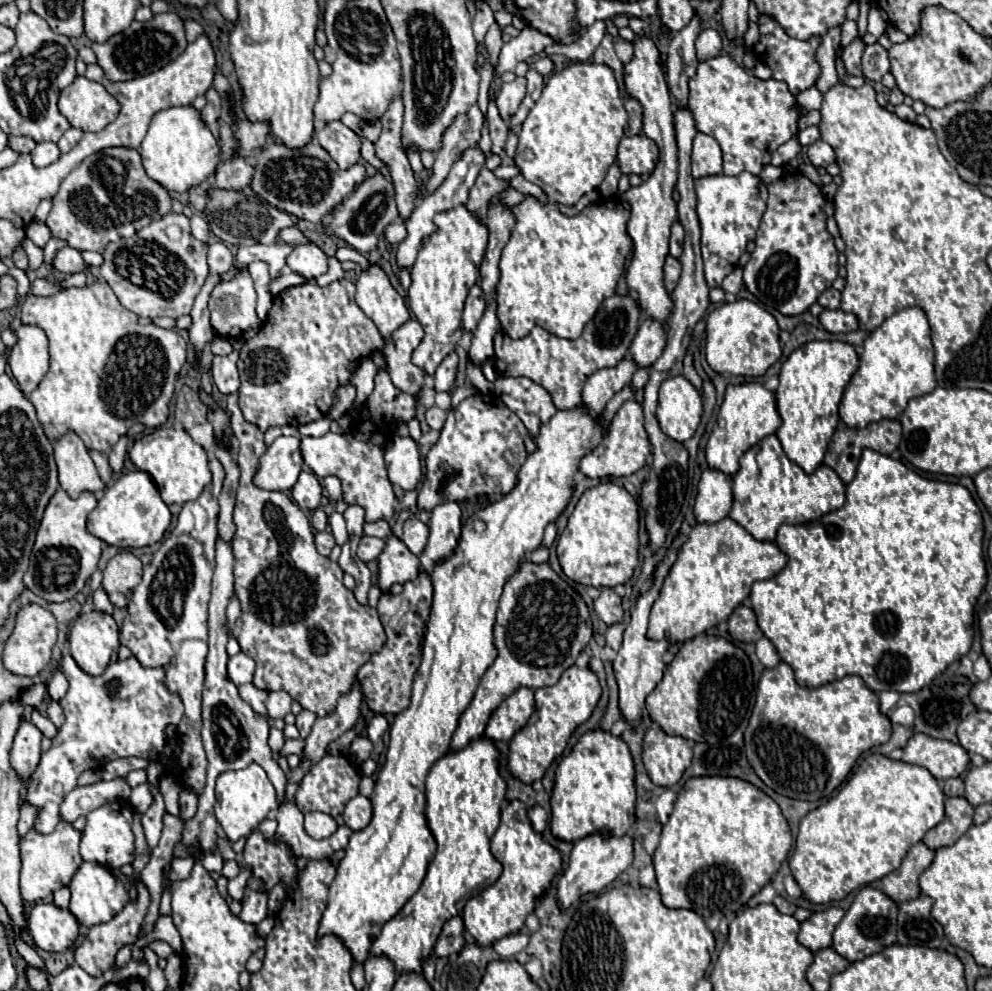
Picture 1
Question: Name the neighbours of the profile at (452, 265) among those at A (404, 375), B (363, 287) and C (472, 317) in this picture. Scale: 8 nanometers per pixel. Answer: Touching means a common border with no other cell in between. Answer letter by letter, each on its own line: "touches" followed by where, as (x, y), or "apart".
A: touches (417, 347)
B: touches (408, 308)
C: touches (464, 304)

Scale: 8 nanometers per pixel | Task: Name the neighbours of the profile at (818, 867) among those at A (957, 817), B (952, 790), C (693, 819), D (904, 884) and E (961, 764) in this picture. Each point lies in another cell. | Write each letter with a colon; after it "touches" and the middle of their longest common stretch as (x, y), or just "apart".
A: touches (939, 822)
B: touches (942, 790)
C: touches (791, 850)
D: touches (901, 861)
E: touches (922, 767)

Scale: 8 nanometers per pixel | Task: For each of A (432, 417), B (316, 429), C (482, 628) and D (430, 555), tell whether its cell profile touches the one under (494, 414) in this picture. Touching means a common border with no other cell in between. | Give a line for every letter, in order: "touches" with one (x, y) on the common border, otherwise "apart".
A: touches (444, 423)
B: apart
C: touches (516, 476)
D: touches (445, 502)

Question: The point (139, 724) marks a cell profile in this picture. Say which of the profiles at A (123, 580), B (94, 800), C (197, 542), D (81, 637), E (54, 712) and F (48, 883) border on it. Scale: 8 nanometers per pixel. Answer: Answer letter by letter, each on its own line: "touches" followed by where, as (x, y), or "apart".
A: apart
B: touches (61, 803)
C: touches (165, 683)
D: touches (83, 669)
E: touches (63, 715)
F: touches (46, 833)

